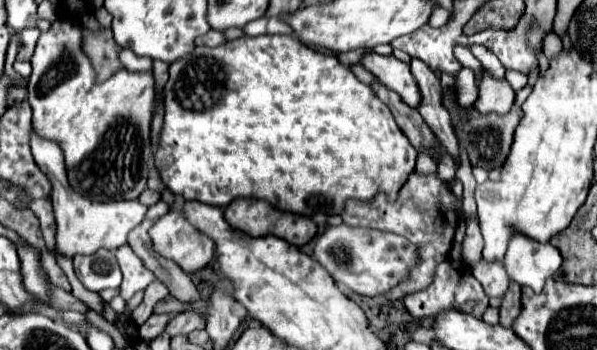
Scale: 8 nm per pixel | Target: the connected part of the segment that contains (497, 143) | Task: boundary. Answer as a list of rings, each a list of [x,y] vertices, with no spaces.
[[[473,106],[467,108],[469,114],[471,114],[471,120],[467,124],[461,122],[459,114],[451,112],[451,118],[453,118],[453,124],[455,124],[455,132],[457,132],[457,138],[461,142],[461,146],[465,146],[465,150],[469,152],[469,158],[471,158],[471,164],[473,166],[483,166],[485,170],[491,170],[495,166],[503,166],[507,154],[509,154],[509,148],[511,148],[511,142],[513,142],[513,132],[515,132],[515,126],[519,124],[521,120],[521,108],[519,106],[513,106],[509,114],[505,116],[497,116],[497,114],[487,114],[487,116],[481,116]]]

